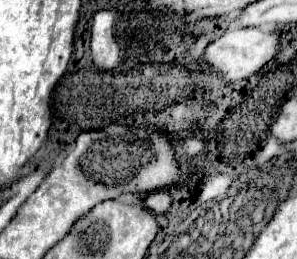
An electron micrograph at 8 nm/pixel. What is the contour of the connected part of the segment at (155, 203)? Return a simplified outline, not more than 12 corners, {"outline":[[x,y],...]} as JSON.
{"outline":[[169,191],[153,193],[145,207],[157,215],[167,213],[173,205]]}

